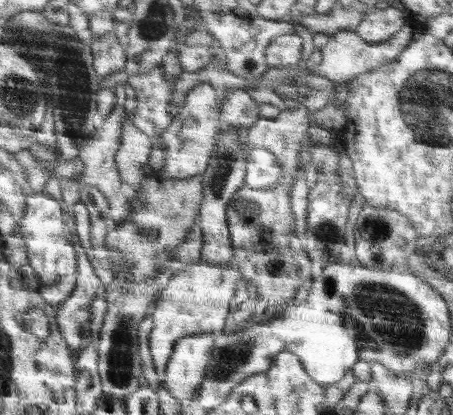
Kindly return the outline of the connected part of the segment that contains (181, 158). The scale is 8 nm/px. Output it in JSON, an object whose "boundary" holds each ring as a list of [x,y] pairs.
{"boundary":[[[201,83],[188,93],[188,96],[183,100],[183,105],[179,107],[178,116],[173,118],[173,122],[169,128],[161,134],[162,145],[166,152],[165,166],[157,171],[157,177],[162,178],[189,178],[197,177],[206,172],[210,166],[210,161],[213,160],[214,149],[218,146],[219,130],[219,113],[215,110],[217,106],[217,94],[213,90],[214,86],[207,83]]]}

